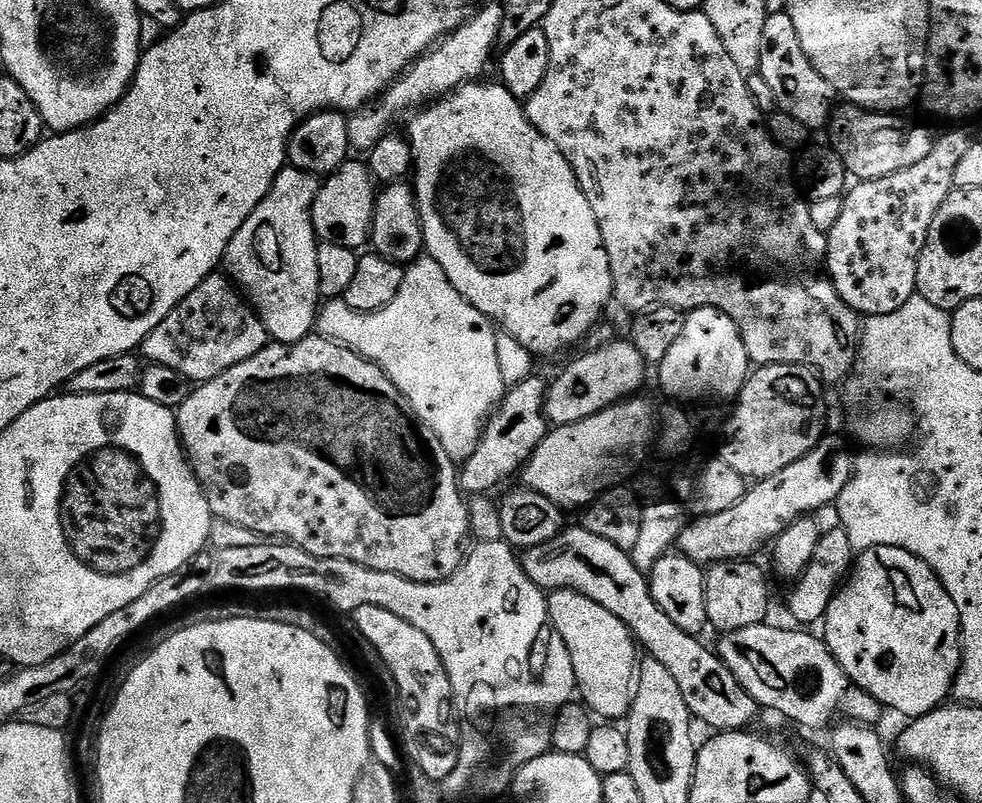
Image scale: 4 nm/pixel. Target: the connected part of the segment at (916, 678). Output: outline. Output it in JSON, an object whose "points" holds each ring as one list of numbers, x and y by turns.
{"points":[[874,546,859,553,855,557,851,572,848,573,840,591,836,593,836,597,833,598,826,610,822,621,823,628,822,639,828,645,830,654,834,654,838,666,842,666,842,670,852,679,857,688,861,688,866,694,873,696,887,711,889,708,890,711,897,712,900,716,915,718,934,711,935,708,941,707,949,699,952,684,956,681,956,675,960,669,962,651,960,615,958,614,958,606,954,606,954,598,950,598,950,594,946,594,942,582,936,577,934,570,930,570,930,566,926,566,926,562,922,562,922,558,894,546]]}

